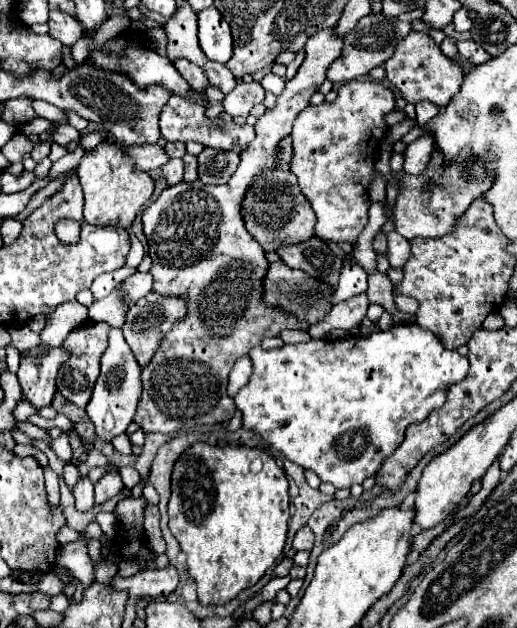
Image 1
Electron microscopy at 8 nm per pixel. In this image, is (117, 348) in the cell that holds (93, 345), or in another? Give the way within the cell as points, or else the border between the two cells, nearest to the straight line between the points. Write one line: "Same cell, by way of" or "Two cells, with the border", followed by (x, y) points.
Two cells, with the border (85, 409), (92, 397), (98, 376), (100, 376), (101, 359), (104, 352), (106, 352), (106, 348), (108, 348), (111, 328)

